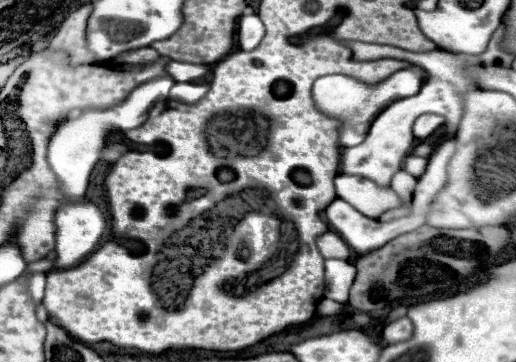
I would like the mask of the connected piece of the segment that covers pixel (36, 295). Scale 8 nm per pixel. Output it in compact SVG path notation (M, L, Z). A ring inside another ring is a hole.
M34 274L30 276L28 280L28 292L32 294L34 302L42 302L42 296L44 296L44 286L46 286L46 274Z

